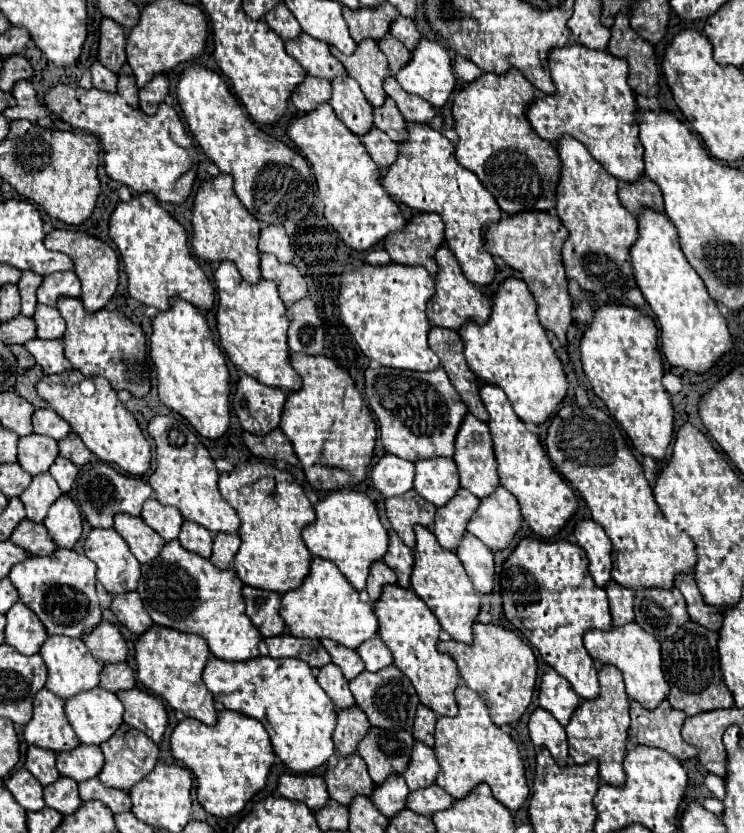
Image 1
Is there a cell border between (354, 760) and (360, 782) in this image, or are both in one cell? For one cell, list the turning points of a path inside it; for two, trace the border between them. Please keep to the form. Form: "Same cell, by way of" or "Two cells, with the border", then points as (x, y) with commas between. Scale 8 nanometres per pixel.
Same cell, by way of (362, 783)

